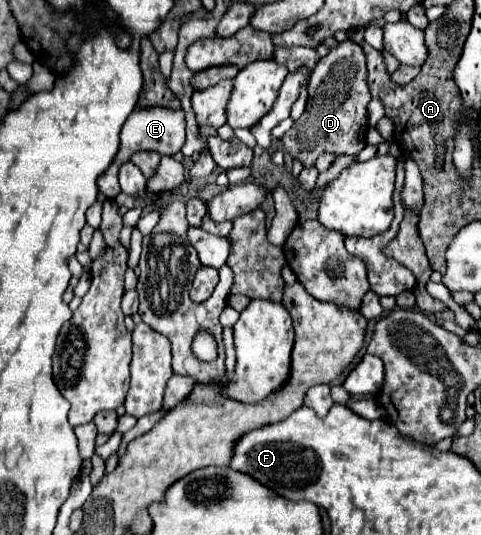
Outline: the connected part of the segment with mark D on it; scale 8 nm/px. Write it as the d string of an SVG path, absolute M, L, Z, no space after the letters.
M352 40L340 42L336 48L330 48L330 52L324 58L318 60L308 80L308 108L298 120L294 120L292 128L280 140L284 150L294 160L300 160L304 168L314 166L316 158L324 152L356 156L356 152L360 152L366 146L366 106L370 102L366 78L368 72L364 50Z

